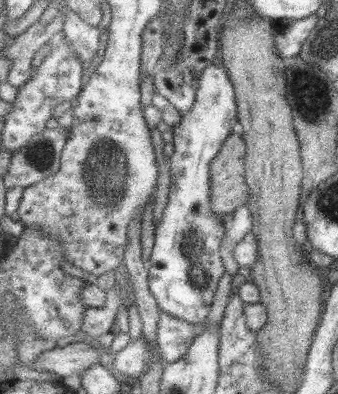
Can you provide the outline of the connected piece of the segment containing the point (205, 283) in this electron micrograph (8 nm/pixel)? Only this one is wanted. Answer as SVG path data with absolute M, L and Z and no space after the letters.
M224 63L221 65L213 64L209 66L206 71L203 73L203 77L201 77L201 85L199 85L199 93L197 95L197 103L195 103L195 108L191 109L189 113L185 113L183 115L183 121L181 121L181 125L177 125L173 127L174 129L174 144L175 144L175 153L168 159L169 166L171 169L171 184L170 184L170 199L169 205L167 205L167 209L165 209L165 215L163 215L162 223L159 225L156 233L156 245L154 247L154 252L152 253L151 264L151 286L153 293L158 297L159 303L164 311L173 315L173 317L177 317L177 319L183 319L183 321L189 321L189 323L203 323L207 317L209 317L209 313L213 311L213 303L215 303L215 297L217 297L217 291L221 286L221 279L223 279L223 275L225 275L225 267L226 264L223 260L222 255L222 246L227 236L227 223L223 223L221 215L213 212L213 162L215 162L215 158L221 154L227 140L230 139L231 135L233 135L233 129L235 129L235 125L241 122L240 119L240 107L238 103L237 97L237 89L235 89L235 82L233 82L233 78L231 78L231 74L229 70L227 70L227 66Z

